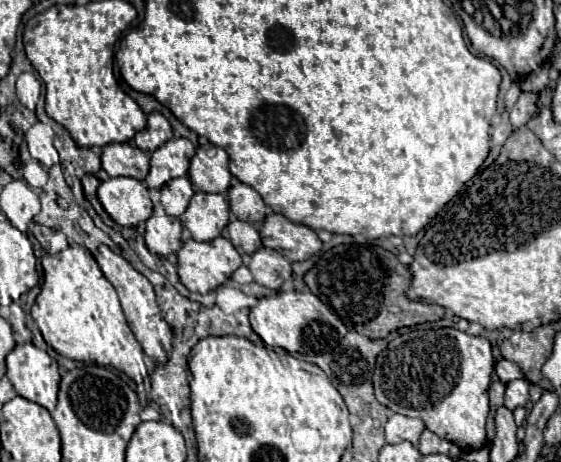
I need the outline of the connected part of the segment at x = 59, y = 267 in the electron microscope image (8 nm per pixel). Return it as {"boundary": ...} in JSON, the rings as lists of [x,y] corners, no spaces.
{"boundary":[[[71,245],[57,255],[45,253],[41,265],[43,287],[35,299],[31,317],[45,343],[67,359],[107,365],[137,384],[142,383],[147,377],[143,349],[125,321],[115,287],[105,279],[91,253],[81,245]]]}

